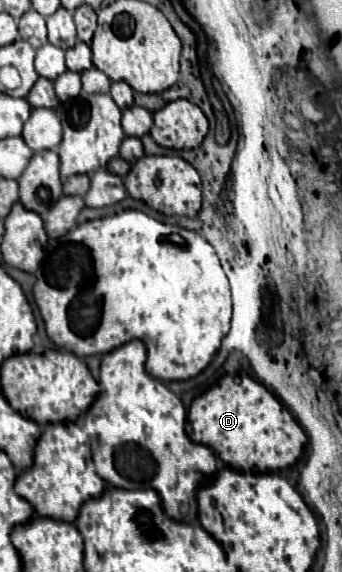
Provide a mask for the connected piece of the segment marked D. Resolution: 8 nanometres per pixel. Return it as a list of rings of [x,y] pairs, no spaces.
[[[226,374],[216,386],[194,398],[186,430],[192,430],[192,442],[208,446],[224,464],[240,472],[274,472],[292,466],[308,442],[286,406],[246,374]]]

